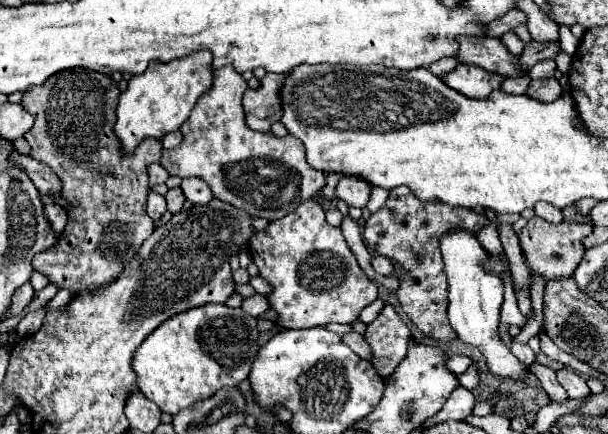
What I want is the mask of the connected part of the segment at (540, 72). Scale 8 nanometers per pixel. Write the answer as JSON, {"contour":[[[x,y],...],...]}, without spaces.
{"contour":[[[555,60],[539,61],[529,70],[529,76],[532,80],[554,77],[556,67]]]}

